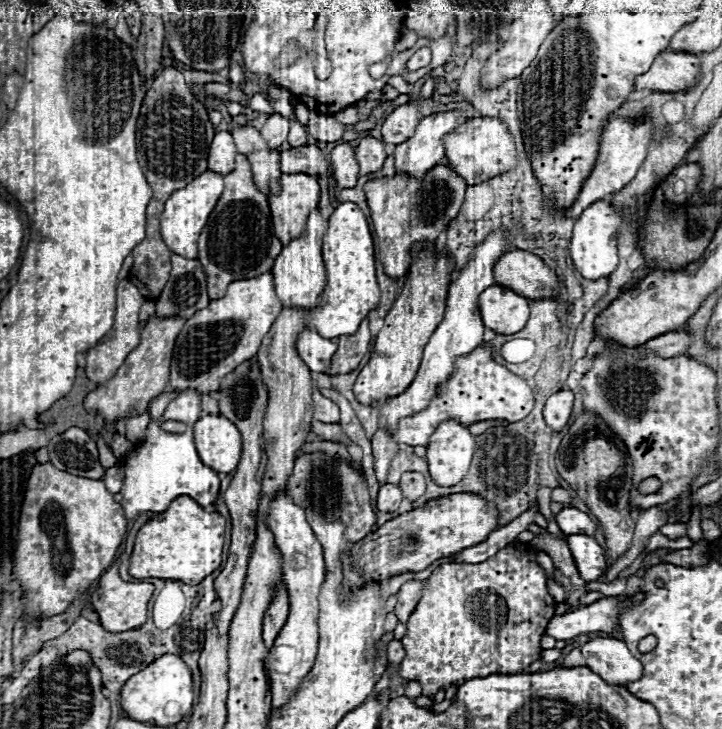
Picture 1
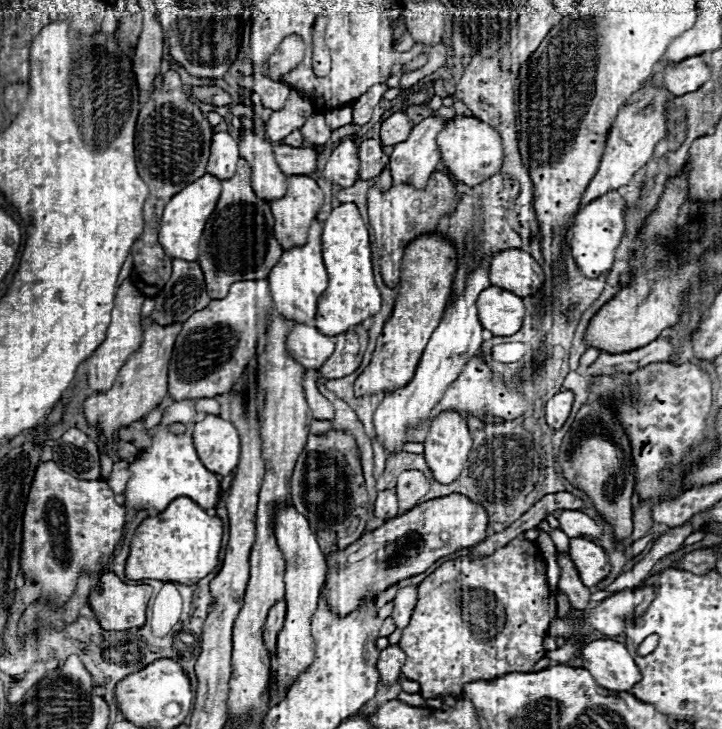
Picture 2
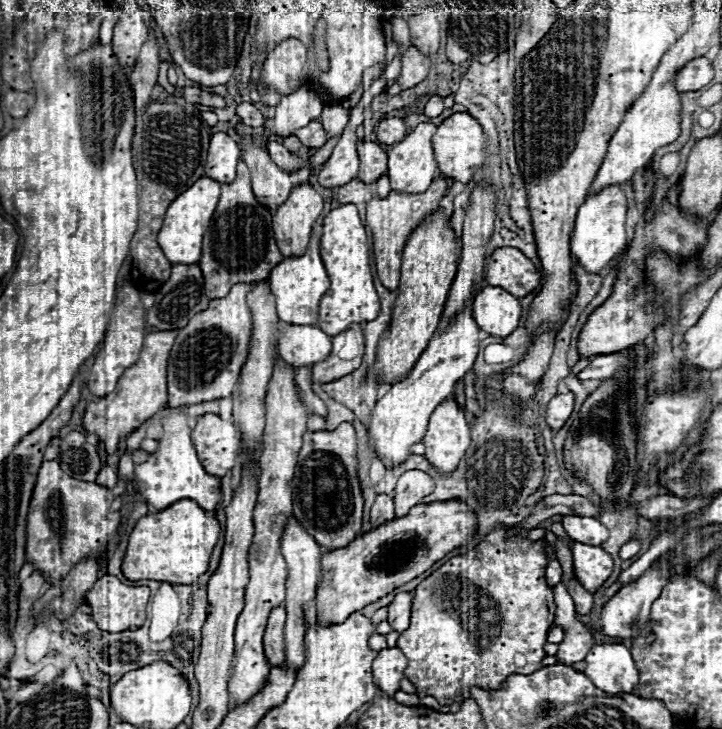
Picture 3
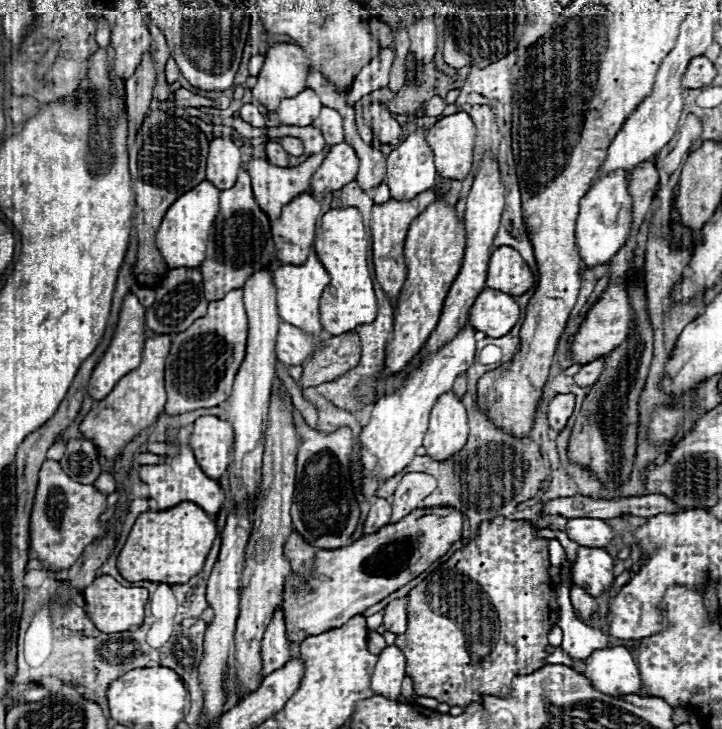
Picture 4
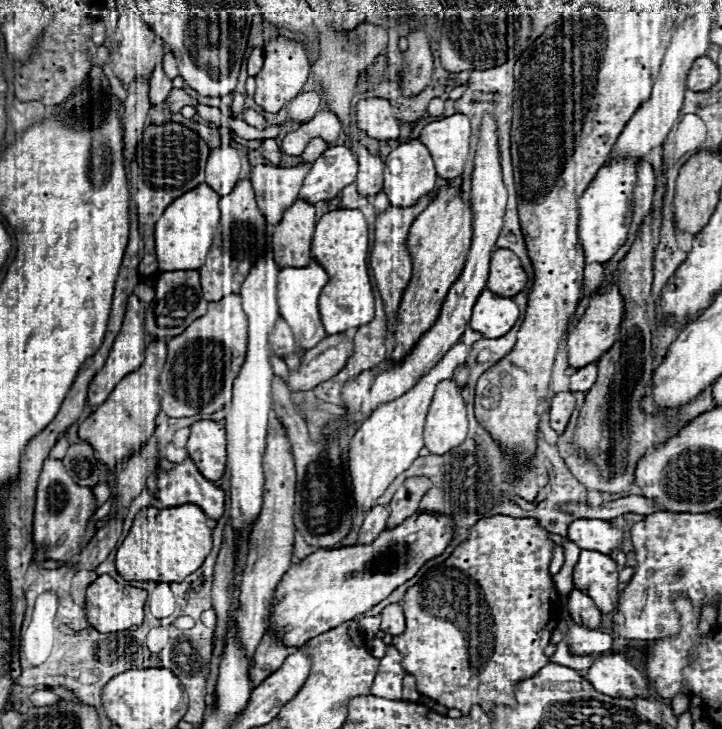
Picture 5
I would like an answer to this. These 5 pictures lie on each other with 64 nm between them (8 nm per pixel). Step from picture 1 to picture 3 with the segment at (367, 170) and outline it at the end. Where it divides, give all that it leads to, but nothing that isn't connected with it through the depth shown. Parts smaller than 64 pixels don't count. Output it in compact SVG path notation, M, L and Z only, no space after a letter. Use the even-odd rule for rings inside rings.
M358 142L358 154L360 154L360 172L358 172L358 178L364 184L372 184L382 174L386 174L388 156L380 148L378 142Z

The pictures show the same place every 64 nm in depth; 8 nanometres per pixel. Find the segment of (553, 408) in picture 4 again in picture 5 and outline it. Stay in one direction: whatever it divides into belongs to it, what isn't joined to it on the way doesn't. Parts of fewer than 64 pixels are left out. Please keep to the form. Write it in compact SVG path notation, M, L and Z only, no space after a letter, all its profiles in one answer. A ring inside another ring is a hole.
M560 392L554 396L554 400L550 404L550 426L558 434L564 432L572 410L574 410L574 396L570 392Z

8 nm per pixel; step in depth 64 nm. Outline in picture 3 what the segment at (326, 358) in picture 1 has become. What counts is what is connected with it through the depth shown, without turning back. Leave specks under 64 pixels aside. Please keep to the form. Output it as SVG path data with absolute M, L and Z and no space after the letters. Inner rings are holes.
M284 324L280 328L278 352L282 360L296 368L314 366L326 360L326 356L330 356L332 338L316 326Z

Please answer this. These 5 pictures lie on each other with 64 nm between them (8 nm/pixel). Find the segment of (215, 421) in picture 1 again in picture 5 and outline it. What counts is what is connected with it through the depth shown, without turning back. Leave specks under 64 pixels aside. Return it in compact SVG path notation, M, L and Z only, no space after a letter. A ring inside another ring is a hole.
M214 420L194 422L186 450L206 480L222 478L226 470L226 430L222 424Z

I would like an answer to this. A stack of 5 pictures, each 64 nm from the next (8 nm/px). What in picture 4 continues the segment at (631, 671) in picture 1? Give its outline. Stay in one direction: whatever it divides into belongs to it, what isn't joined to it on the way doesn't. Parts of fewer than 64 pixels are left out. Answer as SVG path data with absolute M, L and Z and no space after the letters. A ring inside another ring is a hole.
M626 646L594 650L586 658L584 676L592 680L592 686L610 696L638 694L640 676L632 654Z

